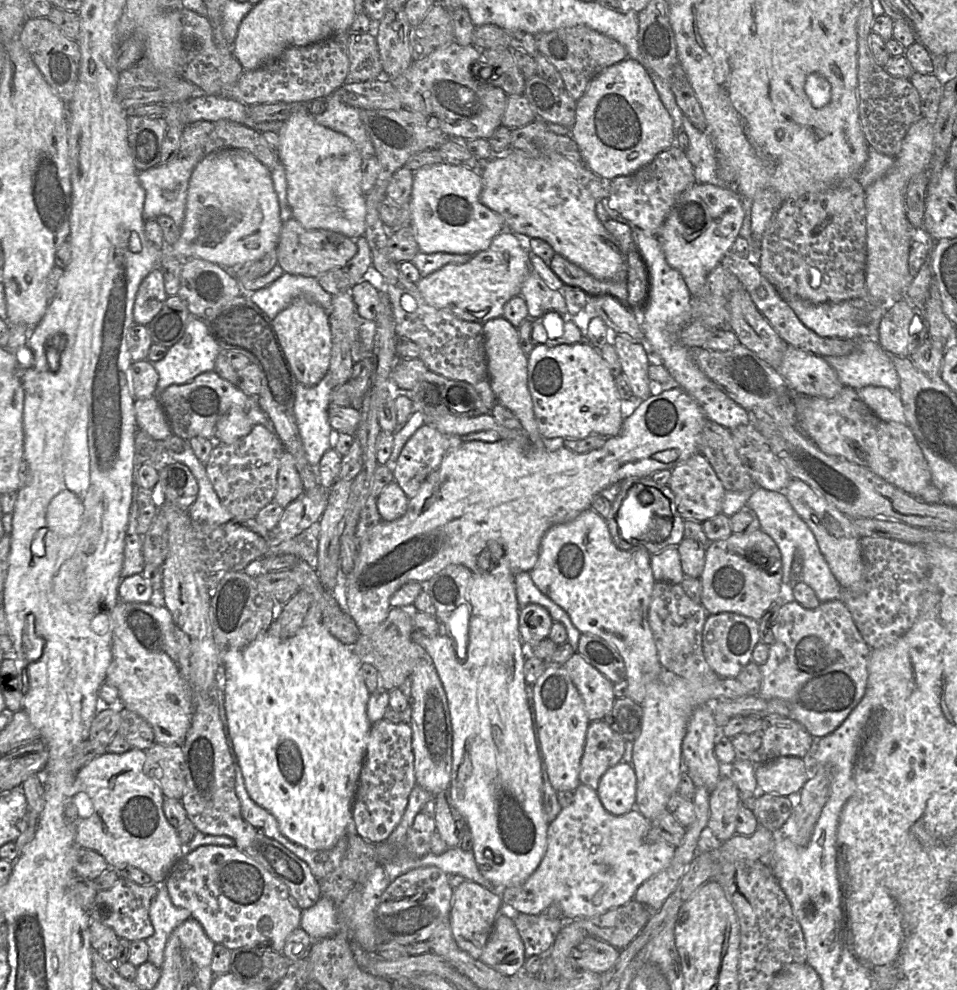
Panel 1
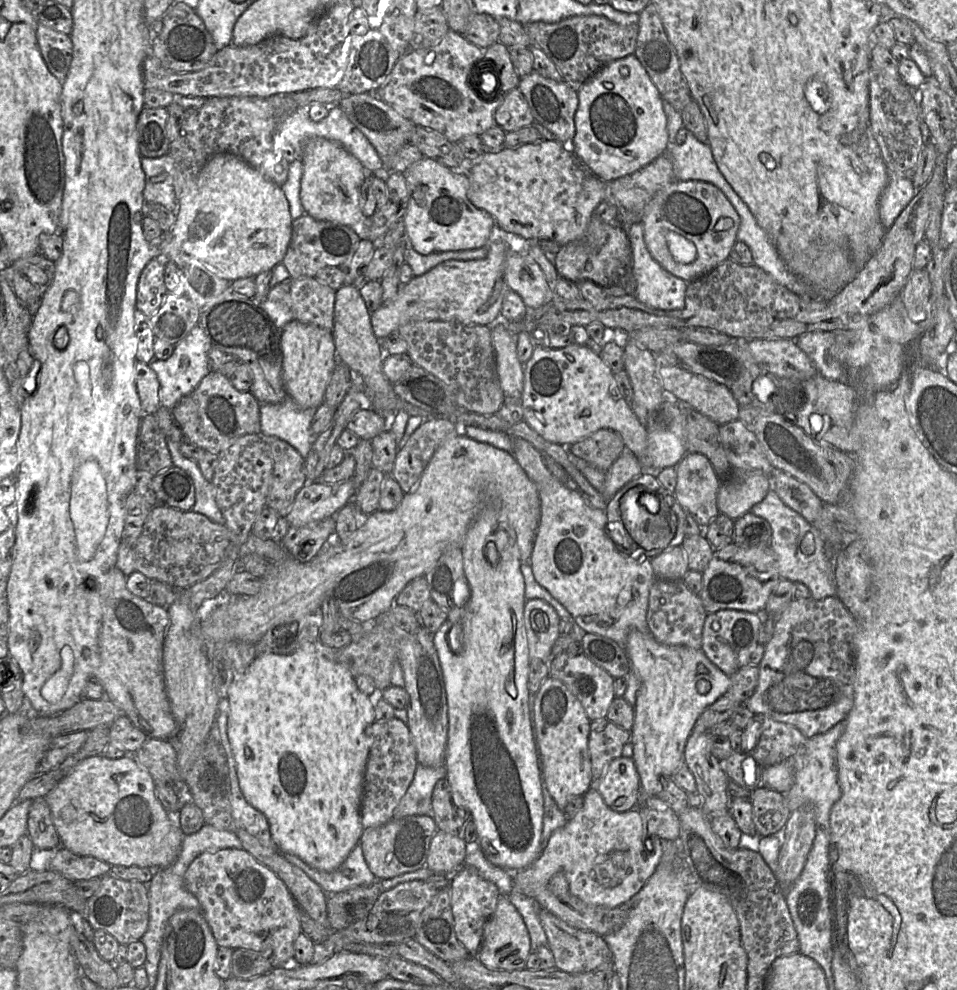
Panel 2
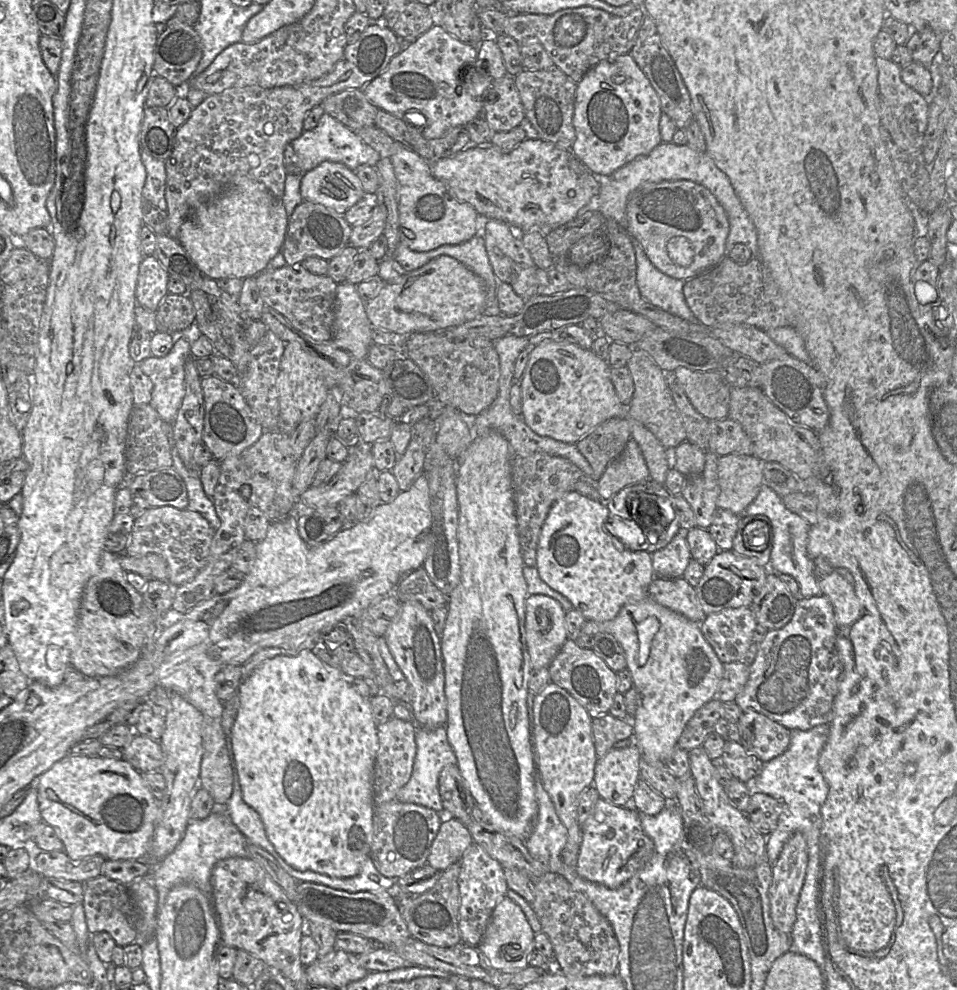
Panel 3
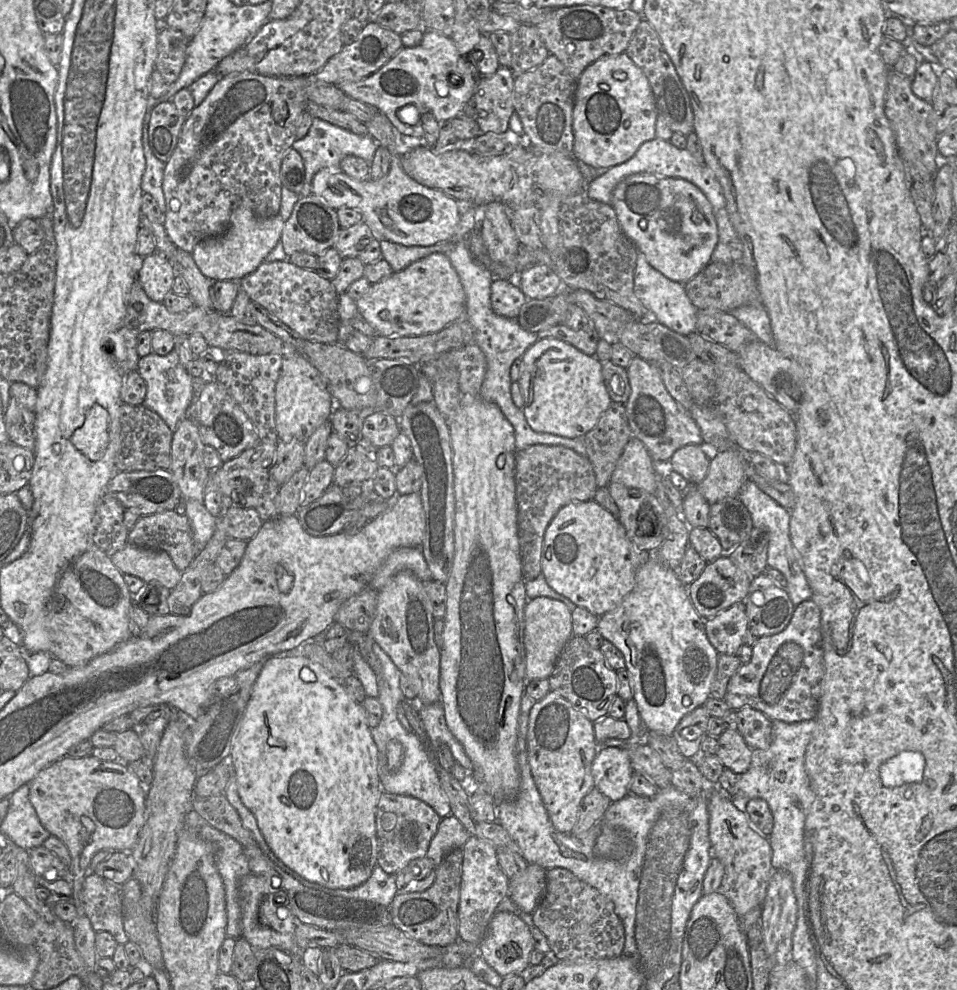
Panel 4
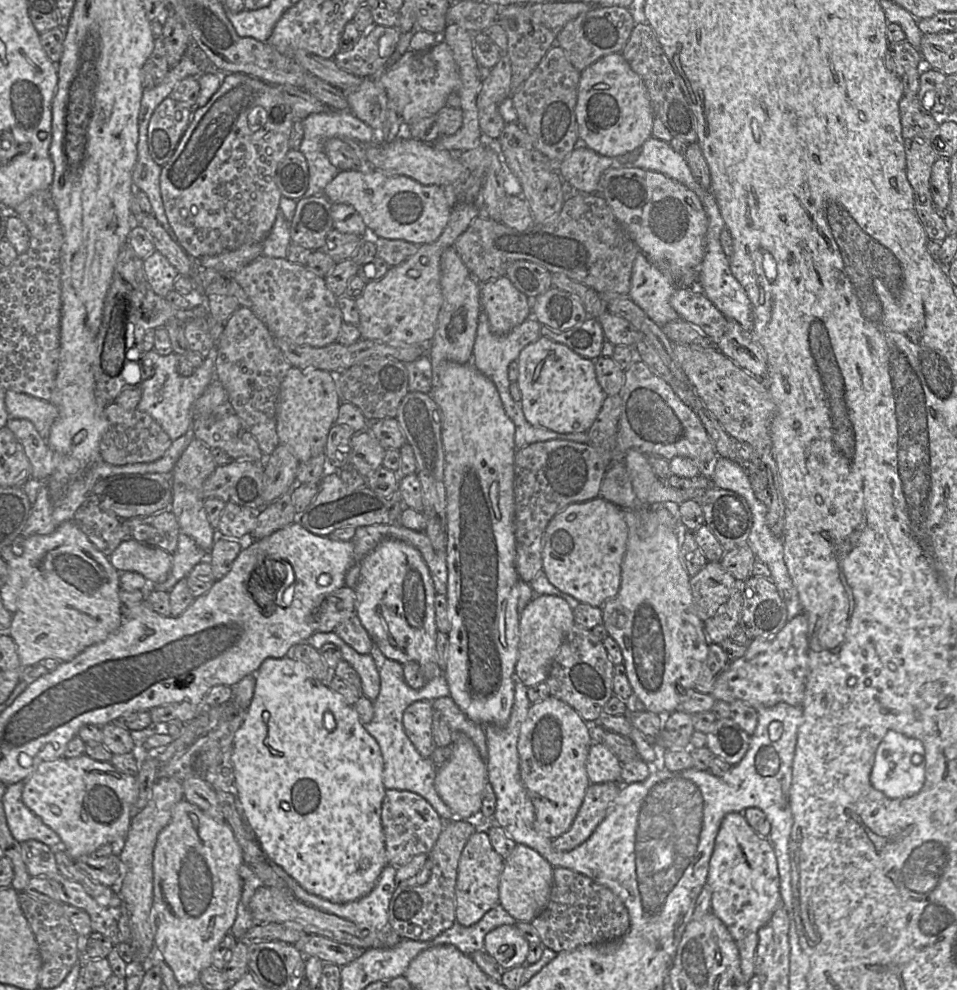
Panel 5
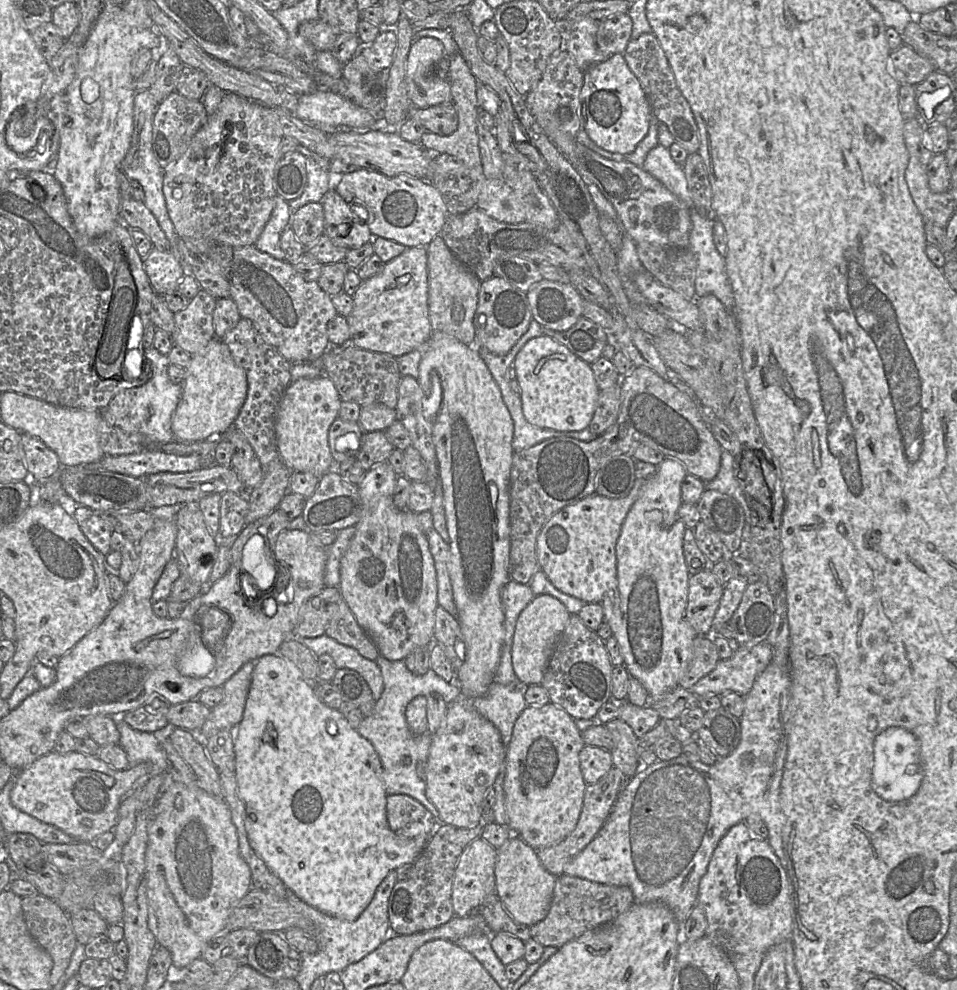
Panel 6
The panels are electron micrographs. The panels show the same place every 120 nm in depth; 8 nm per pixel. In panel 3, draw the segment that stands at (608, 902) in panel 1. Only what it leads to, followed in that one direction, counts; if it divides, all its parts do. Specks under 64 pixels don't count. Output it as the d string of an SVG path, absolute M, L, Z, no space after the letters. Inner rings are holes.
M599 798L581 825L581 844L575 870L586 880L615 889L645 867L655 853L653 840L644 832L639 811Z

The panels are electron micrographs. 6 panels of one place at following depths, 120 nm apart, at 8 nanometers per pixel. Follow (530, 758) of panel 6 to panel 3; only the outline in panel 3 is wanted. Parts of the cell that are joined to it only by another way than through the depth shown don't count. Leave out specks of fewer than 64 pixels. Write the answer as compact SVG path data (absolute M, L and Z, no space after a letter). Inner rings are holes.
M550 682L533 700L534 729L531 751L545 791L554 804L555 811L567 829L567 842L561 852L565 865L575 868L581 844L578 823L578 797L593 785L597 756L593 741L592 718L565 689Z

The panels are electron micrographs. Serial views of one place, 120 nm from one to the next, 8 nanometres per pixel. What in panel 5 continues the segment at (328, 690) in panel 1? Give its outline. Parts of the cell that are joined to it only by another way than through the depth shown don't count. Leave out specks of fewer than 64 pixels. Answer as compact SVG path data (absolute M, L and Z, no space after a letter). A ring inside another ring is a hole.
M267 658L254 673L255 687L245 717L233 740L233 790L241 802L244 814L265 855L281 866L308 893L333 903L347 903L368 895L375 887L384 867L388 865L381 824L381 807L385 795L383 758L376 740L361 724L353 705L324 685L303 662L284 658Z

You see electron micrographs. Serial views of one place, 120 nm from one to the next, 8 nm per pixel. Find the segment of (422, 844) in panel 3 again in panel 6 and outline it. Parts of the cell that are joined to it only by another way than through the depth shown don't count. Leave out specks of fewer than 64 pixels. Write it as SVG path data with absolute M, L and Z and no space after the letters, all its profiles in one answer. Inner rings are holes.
M388 795L386 813L390 829L399 837L431 836L438 826L432 813L409 795Z

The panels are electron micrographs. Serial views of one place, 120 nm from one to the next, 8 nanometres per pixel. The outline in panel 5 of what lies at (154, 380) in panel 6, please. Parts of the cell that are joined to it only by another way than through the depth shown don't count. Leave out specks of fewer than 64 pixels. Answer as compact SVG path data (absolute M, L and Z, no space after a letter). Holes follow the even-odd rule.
M216 343L210 350L204 363L194 368L190 376L181 376L177 371L180 357L175 353L160 355L154 349L142 353L142 365L145 375L149 376L142 380L140 388L142 396L137 408L141 412L150 415L166 432L171 440L184 435L192 430L193 407L196 400L204 393L205 389L215 379L215 358L217 356Z

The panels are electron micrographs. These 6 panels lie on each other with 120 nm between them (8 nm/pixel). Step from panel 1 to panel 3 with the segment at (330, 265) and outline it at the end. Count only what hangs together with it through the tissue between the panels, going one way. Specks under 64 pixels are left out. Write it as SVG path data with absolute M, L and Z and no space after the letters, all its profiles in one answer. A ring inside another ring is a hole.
M303 200L289 217L281 253L289 266L299 265L312 256L330 260L349 245L352 227L343 215L333 209Z

